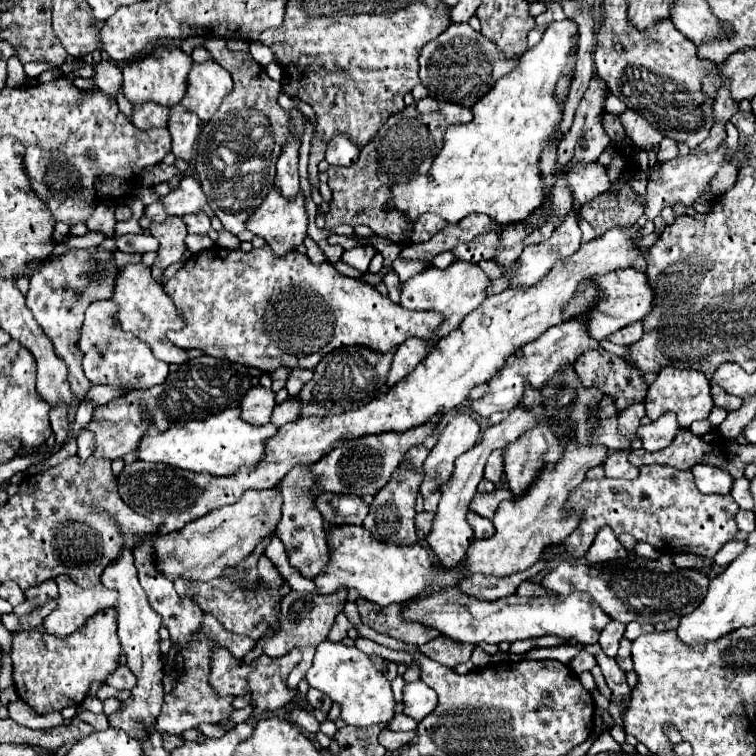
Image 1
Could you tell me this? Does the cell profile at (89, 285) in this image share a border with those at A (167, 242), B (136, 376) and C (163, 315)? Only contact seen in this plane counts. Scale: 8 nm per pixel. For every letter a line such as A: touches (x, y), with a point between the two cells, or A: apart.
A: apart
B: touches (78, 338)
C: touches (111, 283)

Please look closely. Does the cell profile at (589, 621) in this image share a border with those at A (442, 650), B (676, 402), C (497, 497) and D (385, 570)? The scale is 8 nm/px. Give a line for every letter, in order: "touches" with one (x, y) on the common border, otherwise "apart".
A: touches (458, 640)
B: apart
C: apart
D: touches (415, 599)

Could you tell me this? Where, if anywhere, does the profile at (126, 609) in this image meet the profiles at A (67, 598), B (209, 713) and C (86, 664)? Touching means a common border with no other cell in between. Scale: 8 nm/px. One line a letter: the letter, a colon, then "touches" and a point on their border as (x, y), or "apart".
A: touches (113, 588)
B: touches (160, 709)
C: touches (116, 630)

